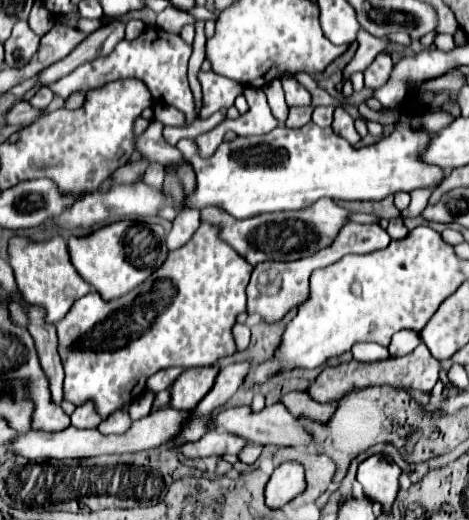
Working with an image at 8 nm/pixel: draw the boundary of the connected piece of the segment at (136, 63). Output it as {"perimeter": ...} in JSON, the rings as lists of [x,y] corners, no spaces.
{"perimeter":[[[146,27],[146,31],[138,39],[134,39],[132,43],[120,41],[116,45],[116,49],[112,51],[112,55],[80,65],[76,71],[60,79],[60,83],[54,83],[50,89],[54,93],[58,93],[62,99],[66,99],[72,91],[98,89],[110,81],[116,81],[116,79],[136,77],[148,85],[156,103],[166,103],[166,105],[176,107],[178,111],[182,111],[186,115],[188,125],[192,125],[196,121],[194,95],[192,95],[188,79],[186,79],[186,67],[188,67],[190,55],[192,55],[192,47],[186,45],[180,39],[180,35],[172,35],[172,33],[168,35],[160,27],[154,27],[154,29]]]}

